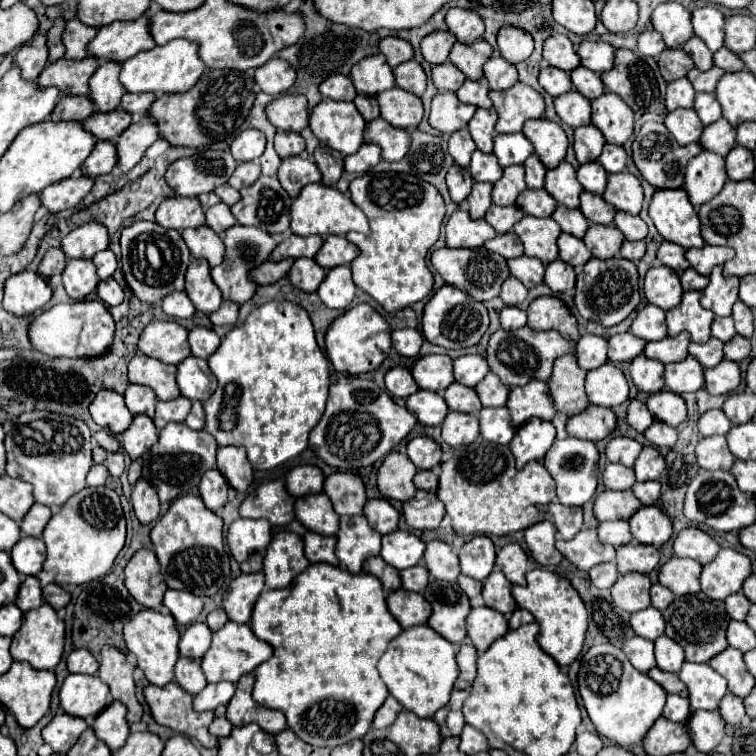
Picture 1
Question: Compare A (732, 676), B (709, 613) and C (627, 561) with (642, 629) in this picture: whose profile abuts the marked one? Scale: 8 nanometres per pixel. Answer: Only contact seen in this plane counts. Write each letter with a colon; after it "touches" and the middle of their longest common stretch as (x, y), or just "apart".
A: apart
B: touches (664, 622)
C: apart

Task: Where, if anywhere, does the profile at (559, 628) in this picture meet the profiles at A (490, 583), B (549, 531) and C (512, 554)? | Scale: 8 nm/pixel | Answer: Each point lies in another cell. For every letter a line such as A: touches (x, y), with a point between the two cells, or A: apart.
A: touches (513, 597)
B: touches (545, 568)
C: touches (525, 580)

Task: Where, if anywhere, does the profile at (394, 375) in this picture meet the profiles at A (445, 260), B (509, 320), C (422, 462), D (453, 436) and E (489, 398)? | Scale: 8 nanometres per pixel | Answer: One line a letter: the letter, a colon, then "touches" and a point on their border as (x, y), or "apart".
A: apart
B: apart
C: apart
D: apart
E: apart

